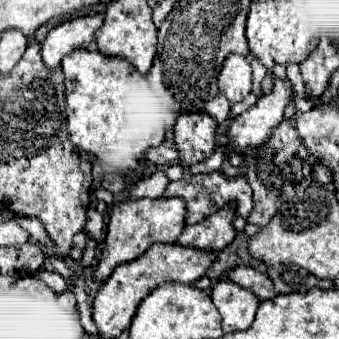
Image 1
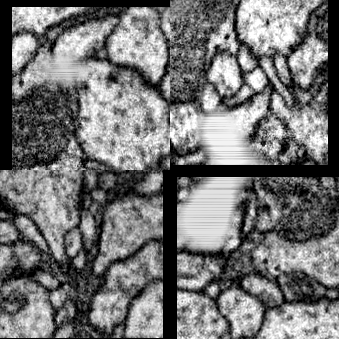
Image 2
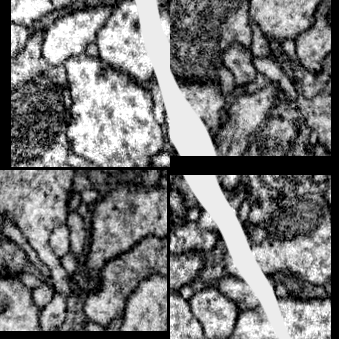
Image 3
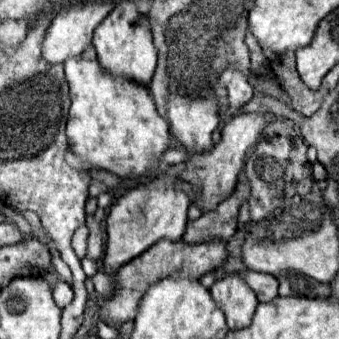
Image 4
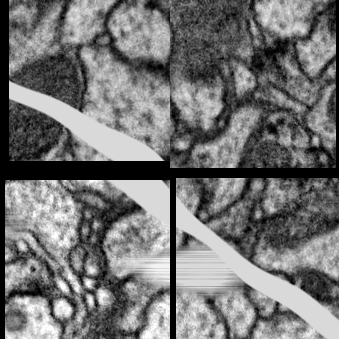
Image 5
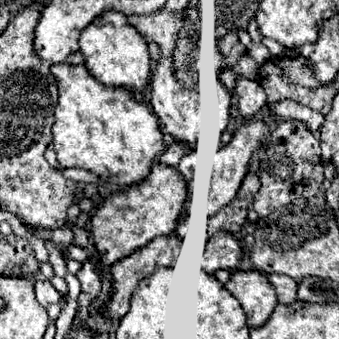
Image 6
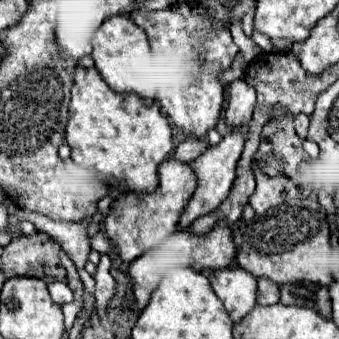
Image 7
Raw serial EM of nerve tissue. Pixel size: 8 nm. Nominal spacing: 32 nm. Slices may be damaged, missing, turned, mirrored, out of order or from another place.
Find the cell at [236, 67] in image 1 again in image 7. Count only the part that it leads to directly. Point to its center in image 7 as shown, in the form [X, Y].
[241, 100]

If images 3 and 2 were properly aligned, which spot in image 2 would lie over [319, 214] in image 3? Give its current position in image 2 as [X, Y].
[330, 218]

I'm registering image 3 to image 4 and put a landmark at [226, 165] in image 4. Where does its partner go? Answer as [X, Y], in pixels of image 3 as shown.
[232, 145]

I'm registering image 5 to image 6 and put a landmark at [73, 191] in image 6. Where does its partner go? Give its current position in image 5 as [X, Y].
[83, 214]

